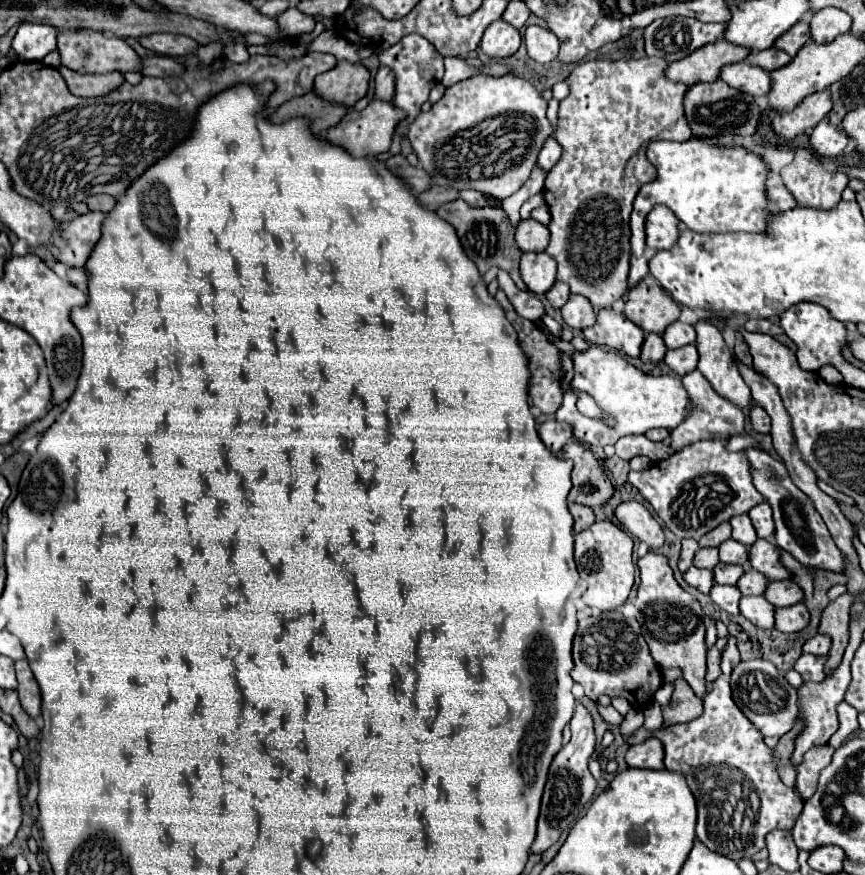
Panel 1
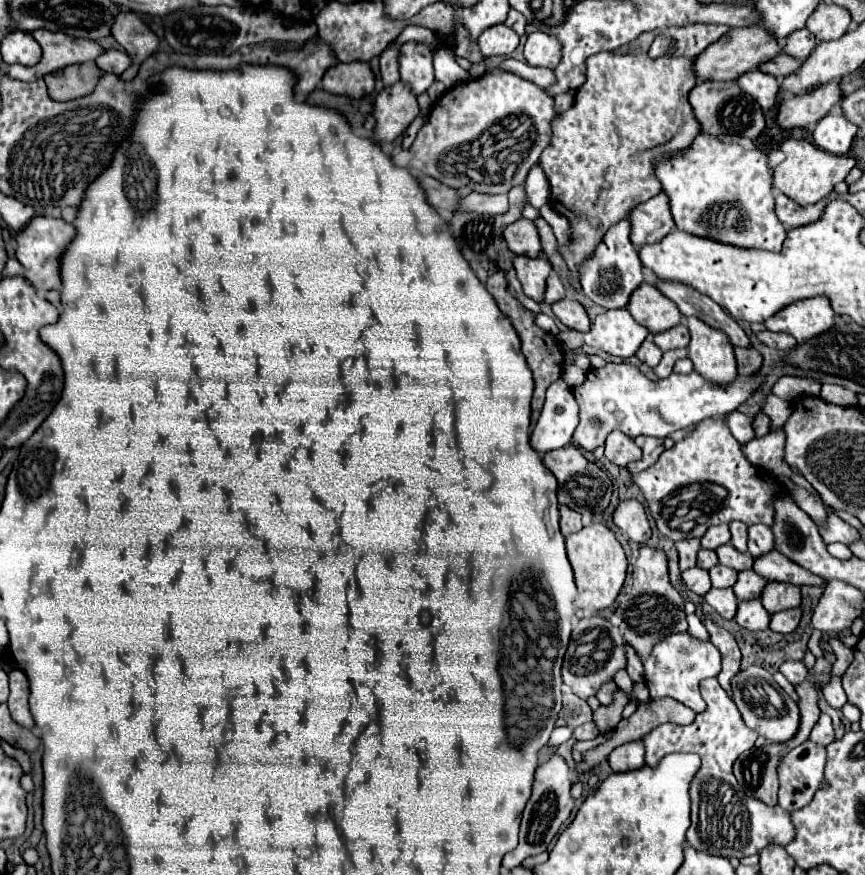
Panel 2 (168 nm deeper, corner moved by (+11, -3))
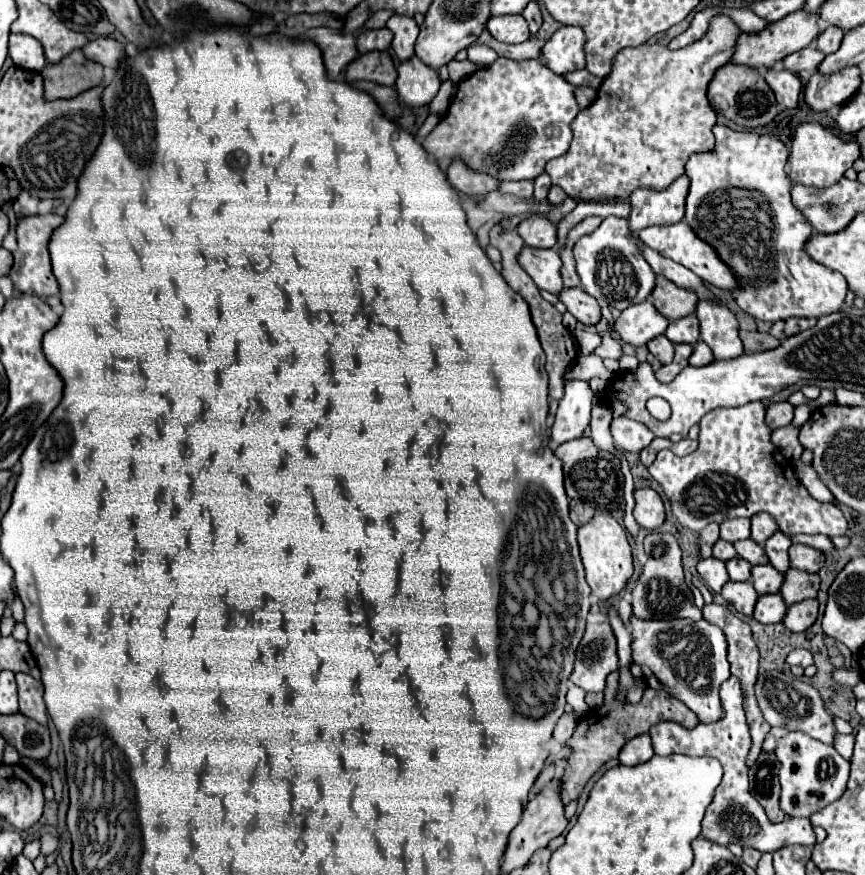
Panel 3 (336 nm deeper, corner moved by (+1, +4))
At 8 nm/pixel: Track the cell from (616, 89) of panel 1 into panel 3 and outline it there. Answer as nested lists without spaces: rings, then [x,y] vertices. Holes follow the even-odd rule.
[[[714,17],[708,33],[682,49],[670,51],[664,45],[640,45],[624,47],[612,59],[612,69],[604,77],[594,103],[582,109],[572,121],[572,145],[570,149],[546,163],[546,171],[552,185],[566,191],[576,201],[602,201],[602,199],[628,199],[636,189],[662,191],[672,185],[682,173],[692,153],[706,153],[714,149],[712,127],[716,125],[716,113],[708,105],[706,89],[716,73],[734,51],[734,43],[740,29],[730,17]]]

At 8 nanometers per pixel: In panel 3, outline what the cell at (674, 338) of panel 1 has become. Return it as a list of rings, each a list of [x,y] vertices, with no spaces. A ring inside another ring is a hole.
[[[686,315],[682,319],[670,321],[666,333],[664,333],[672,343],[698,343],[698,319],[696,315]]]

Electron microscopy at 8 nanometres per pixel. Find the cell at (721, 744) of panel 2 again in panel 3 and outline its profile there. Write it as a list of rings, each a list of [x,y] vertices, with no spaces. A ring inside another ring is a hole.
[[[730,675],[720,685],[720,699],[724,707],[724,717],[712,723],[700,723],[694,729],[686,729],[680,723],[664,721],[660,725],[654,725],[650,729],[652,745],[656,755],[672,755],[672,753],[684,753],[684,755],[712,755],[718,759],[724,767],[724,777],[716,789],[716,797],[706,809],[706,815],[702,819],[702,837],[708,841],[714,841],[718,845],[730,845],[738,843],[742,847],[754,847],[762,853],[776,851],[784,845],[800,843],[800,845],[814,845],[816,835],[812,831],[810,819],[804,817],[788,817],[780,823],[772,823],[764,811],[764,807],[752,797],[748,789],[748,765],[746,757],[752,747],[750,727],[746,723],[746,713],[742,709],[742,689],[738,677]]]

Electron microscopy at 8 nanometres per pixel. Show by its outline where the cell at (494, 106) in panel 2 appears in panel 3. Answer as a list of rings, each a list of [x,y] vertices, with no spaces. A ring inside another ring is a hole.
[[[498,57],[490,69],[478,69],[458,83],[448,113],[428,133],[422,147],[430,157],[436,159],[442,171],[446,171],[454,159],[460,159],[468,169],[474,169],[476,173],[488,173],[498,181],[536,179],[544,171],[548,159],[562,155],[570,147],[570,123],[578,115],[578,109],[580,107],[574,99],[574,85],[552,73],[538,59],[512,61]]]

